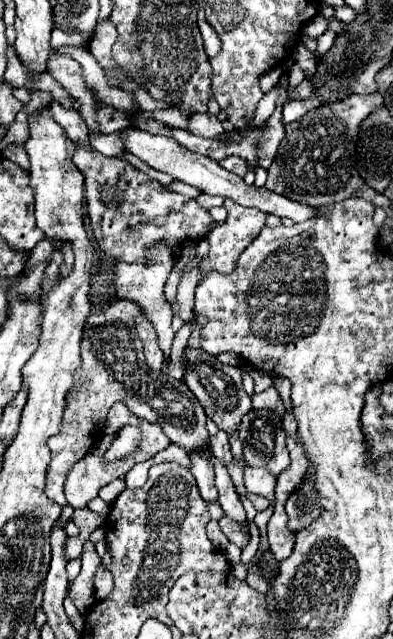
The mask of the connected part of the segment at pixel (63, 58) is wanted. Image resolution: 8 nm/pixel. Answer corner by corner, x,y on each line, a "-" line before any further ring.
55,51
47,71
57,81
63,83
63,87
69,91
71,97
75,97
81,103
79,114
84,119
88,128
93,132
100,132
95,121
96,111
93,105
93,94
85,85
81,65
75,59
71,59
67,55
59,55

